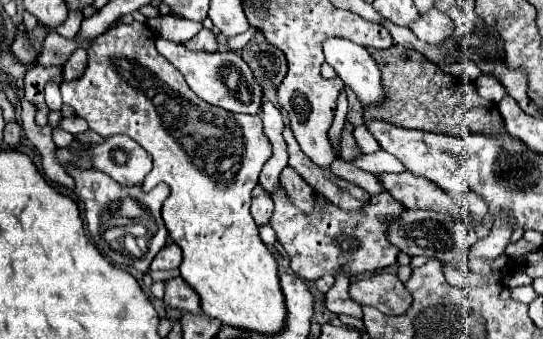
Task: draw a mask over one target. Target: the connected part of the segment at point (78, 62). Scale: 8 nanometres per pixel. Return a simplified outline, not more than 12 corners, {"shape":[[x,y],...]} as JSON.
{"shape":[[75,50],[64,64],[68,82],[83,76],[87,52]]}

